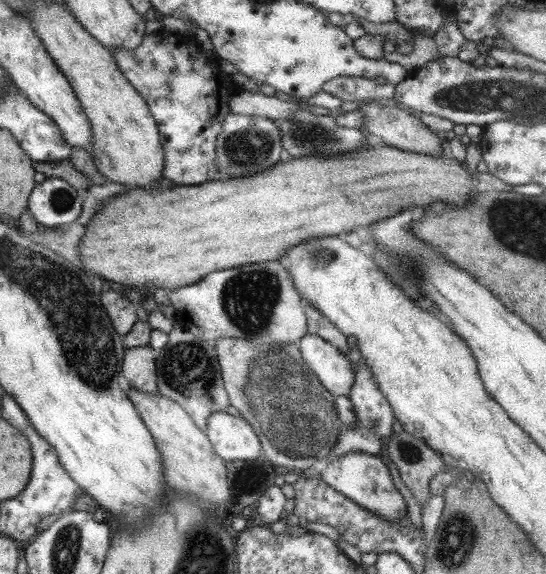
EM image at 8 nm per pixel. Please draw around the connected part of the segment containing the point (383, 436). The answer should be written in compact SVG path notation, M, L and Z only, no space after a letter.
M363 358L358 363L358 371L355 376L354 385L348 396L350 397L350 401L352 401L352 405L354 405L354 411L356 411L356 424L348 427L344 425L344 429L342 429L340 439L338 440L338 446L325 459L326 461L332 461L334 457L340 457L344 453L354 453L354 451L378 455L384 441L393 433L392 423L395 418L394 411L392 411L388 399L378 389L378 383L369 371L369 368L363 363Z

